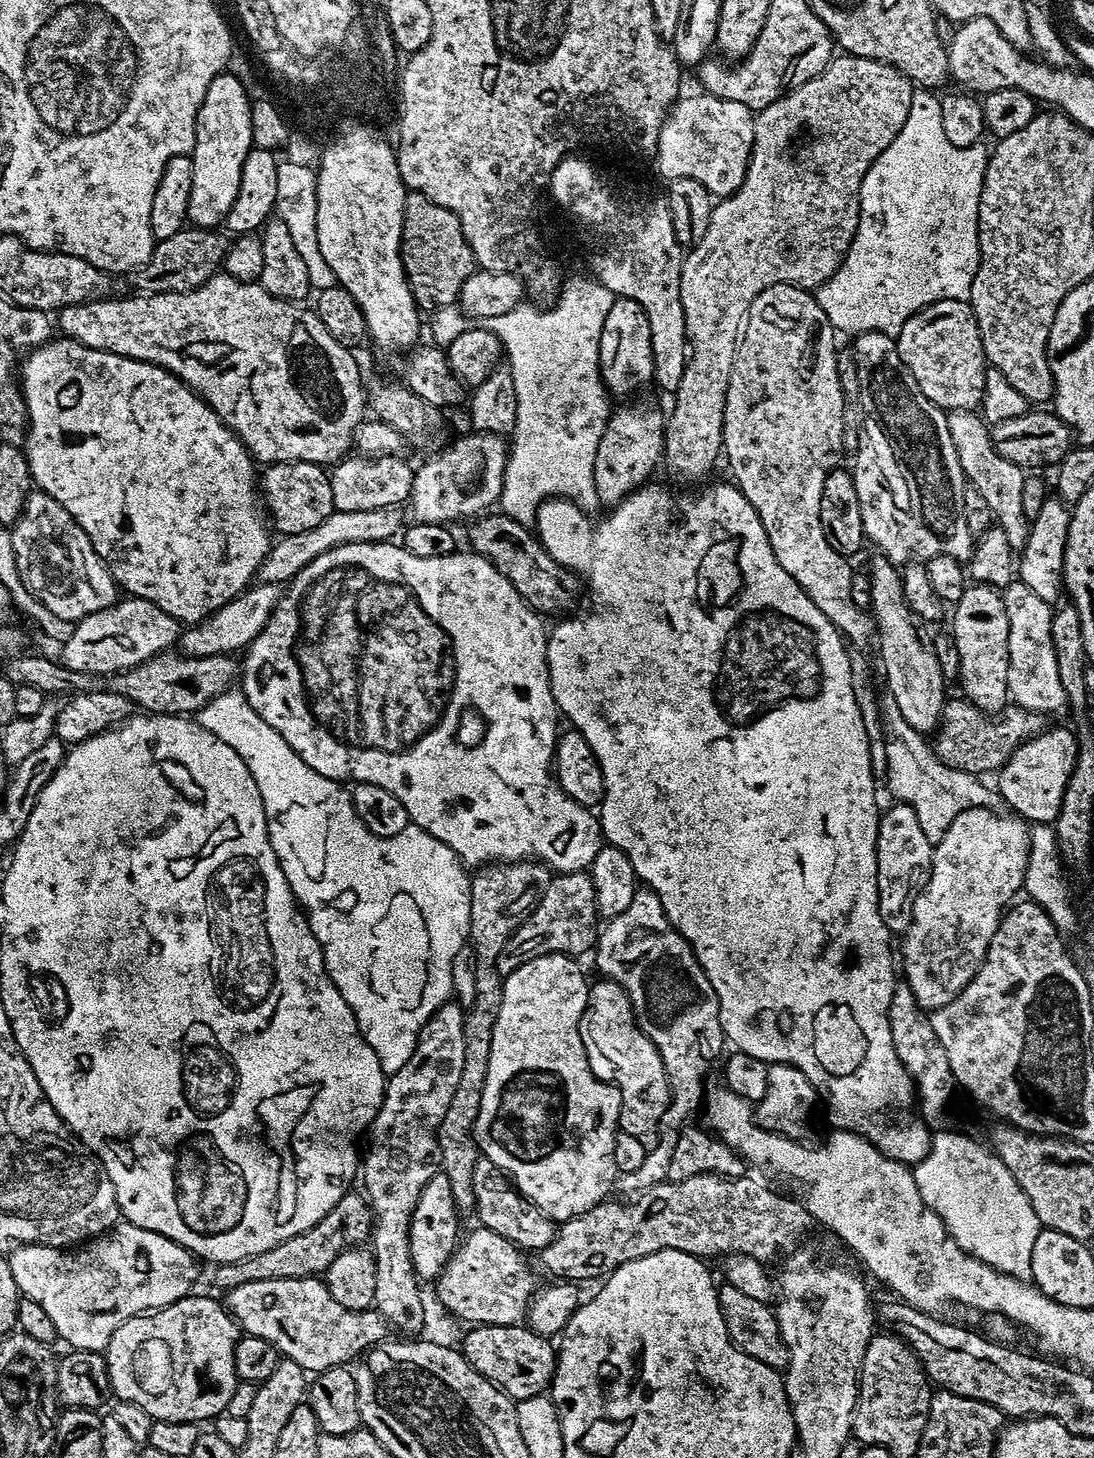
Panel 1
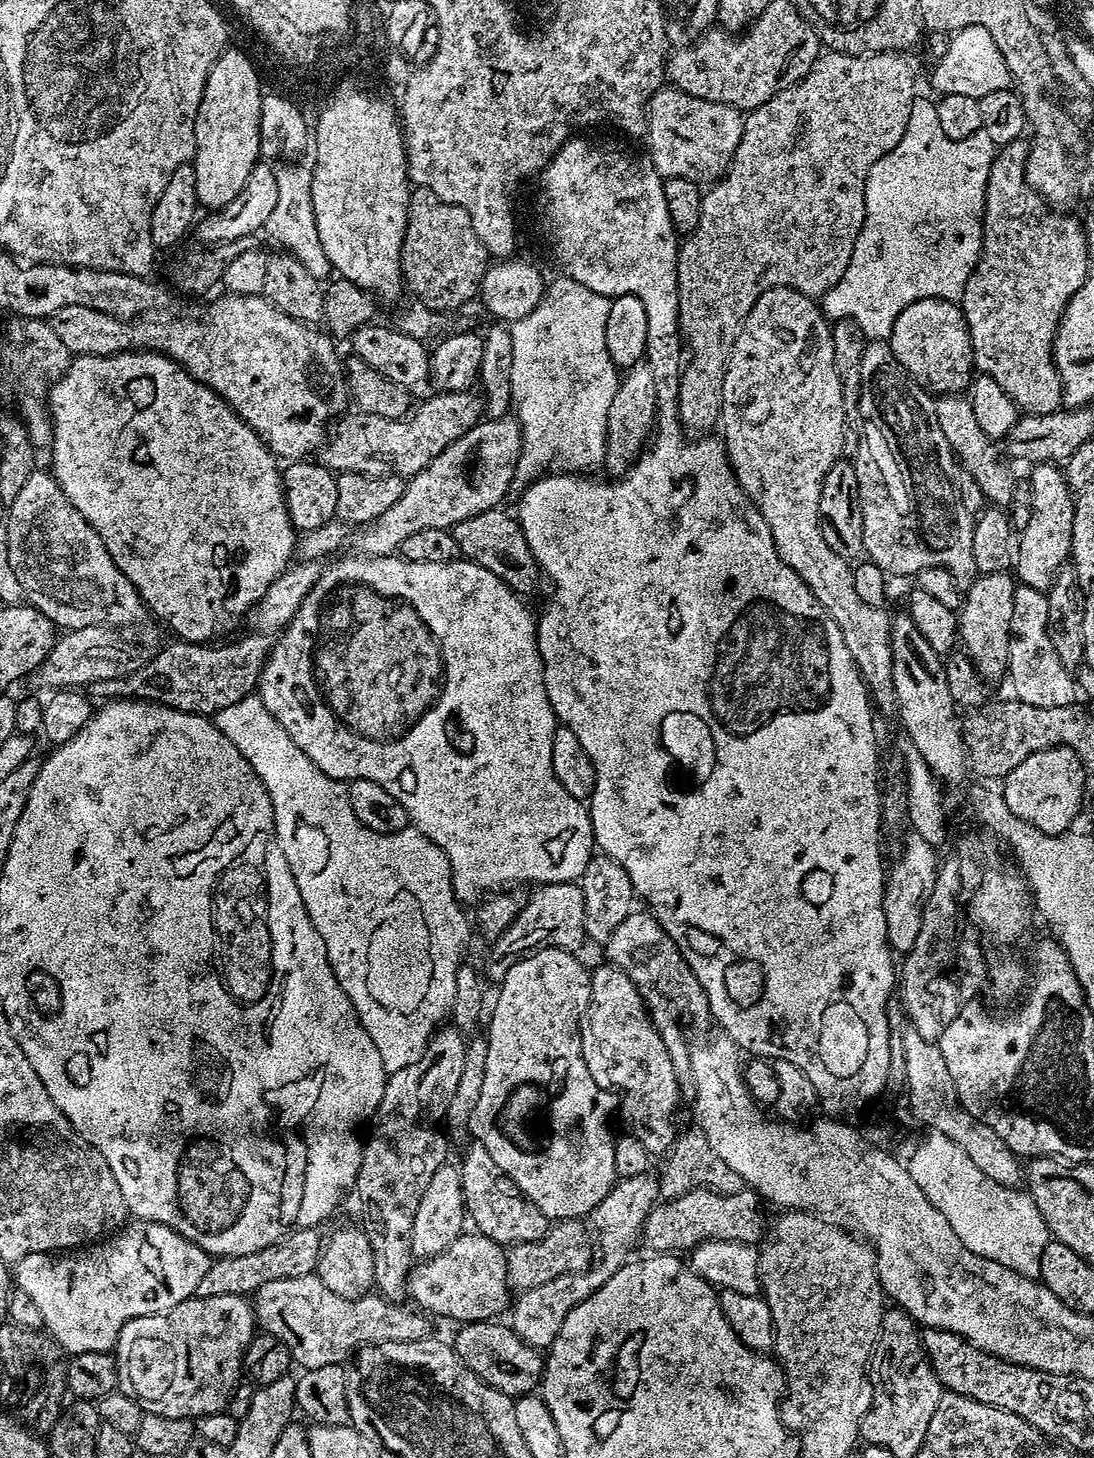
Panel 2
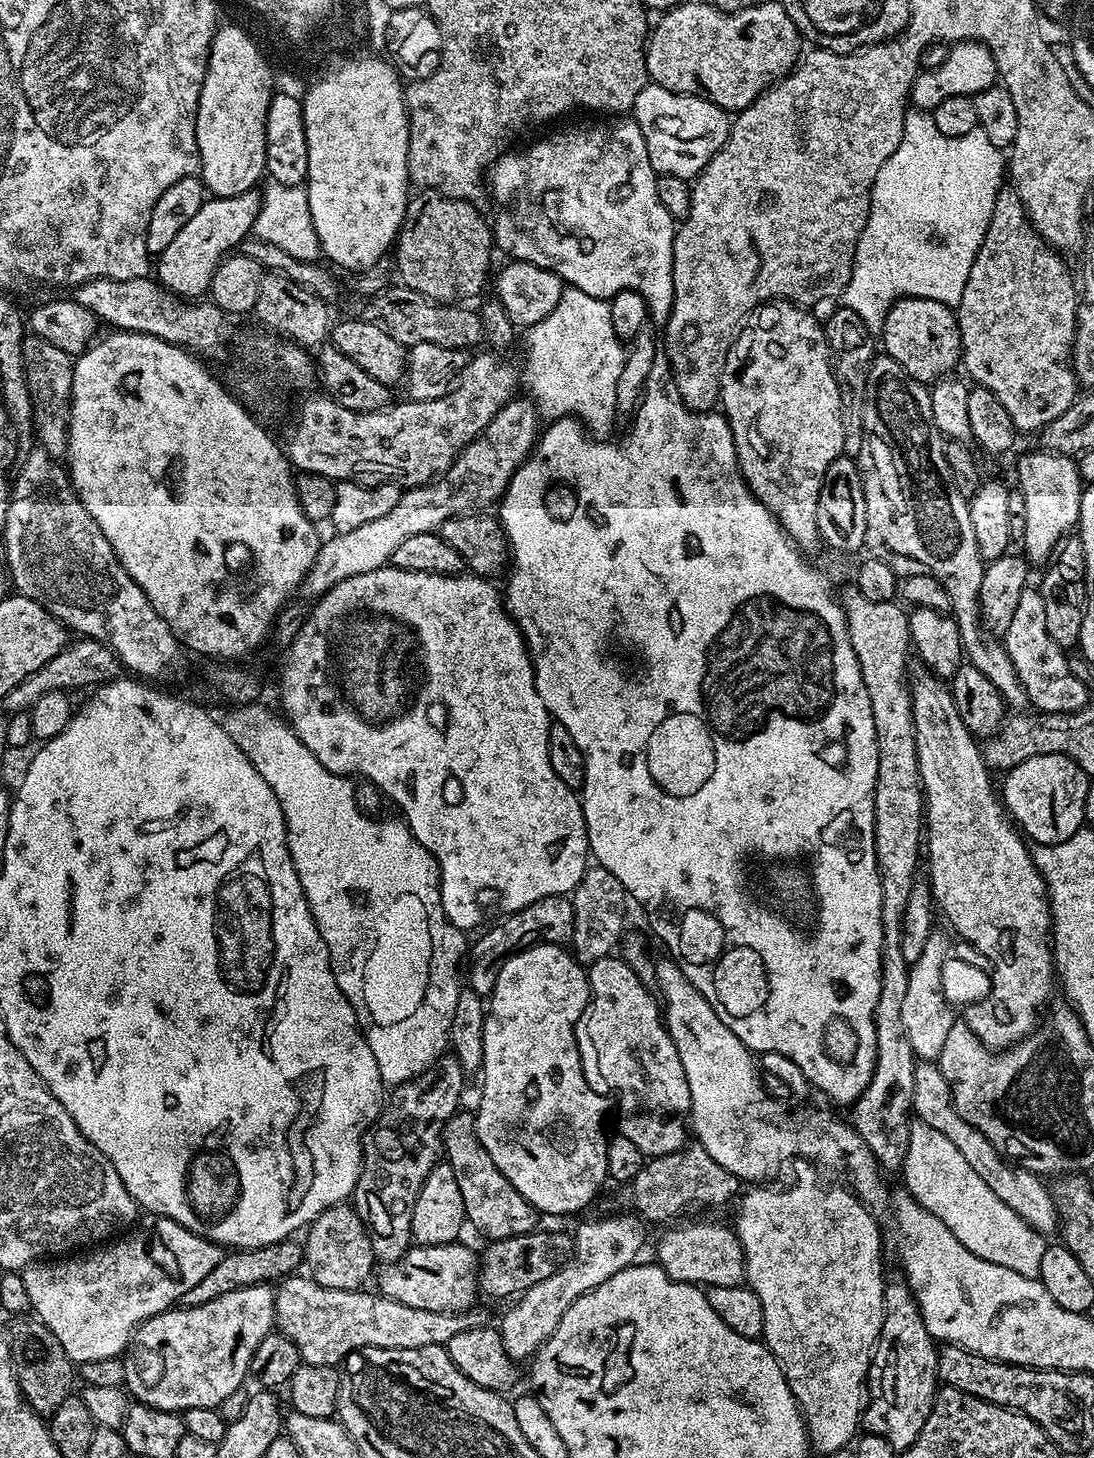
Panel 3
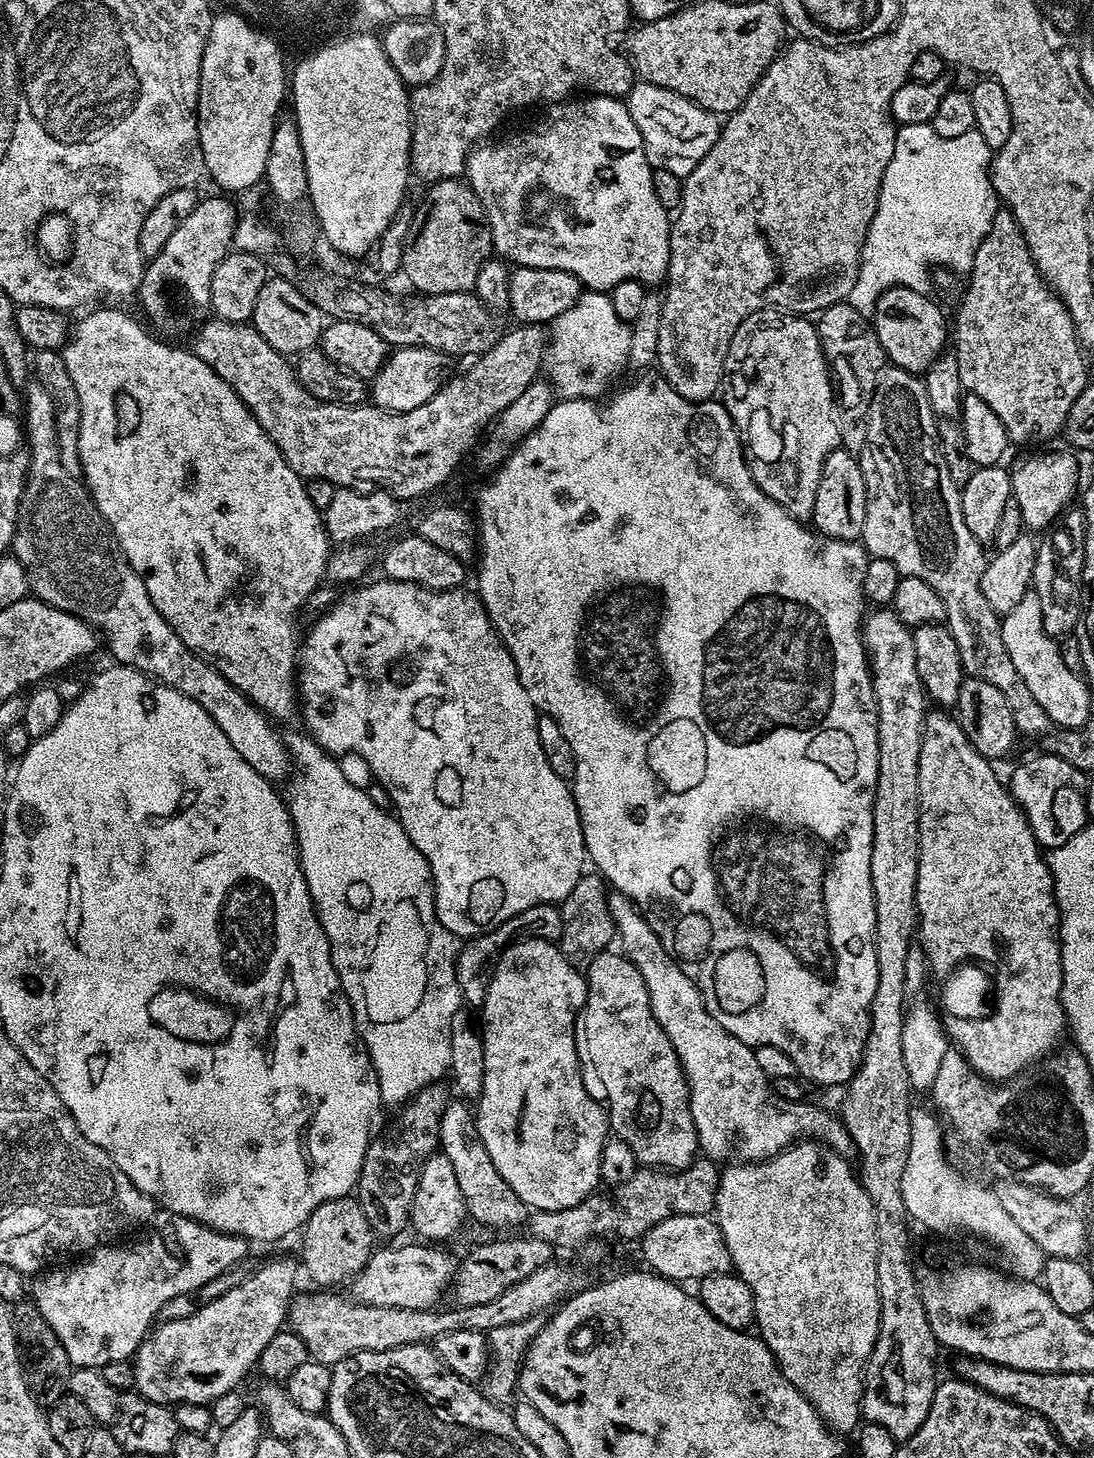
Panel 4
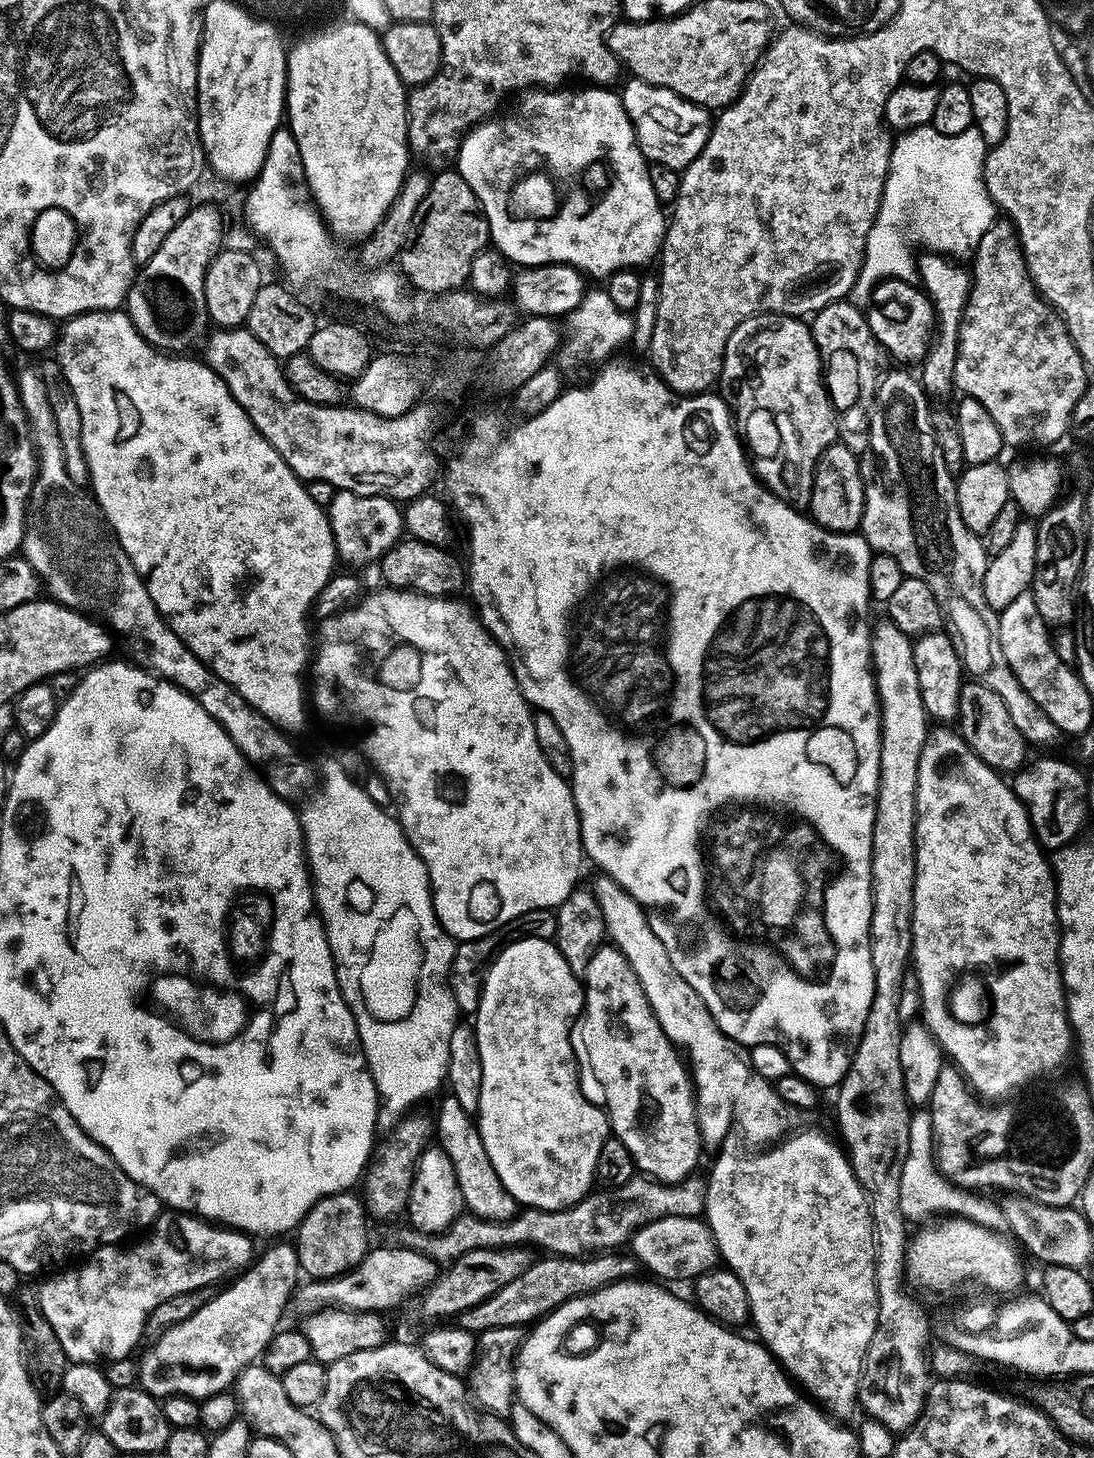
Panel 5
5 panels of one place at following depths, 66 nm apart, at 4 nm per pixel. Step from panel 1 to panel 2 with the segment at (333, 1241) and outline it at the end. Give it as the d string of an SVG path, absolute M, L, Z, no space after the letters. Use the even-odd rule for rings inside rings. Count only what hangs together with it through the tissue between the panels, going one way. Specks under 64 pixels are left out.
M300 1228L296 1232L291 1232L290 1235L277 1242L266 1246L262 1250L256 1250L250 1254L238 1254L237 1256L222 1256L213 1259L210 1270L206 1270L206 1281L214 1282L220 1280L220 1285L214 1288L217 1296L243 1296L251 1297L253 1294L260 1291L263 1284L277 1284L286 1278L302 1278L315 1273L320 1254L322 1251L322 1239L320 1240L319 1231L316 1228Z

